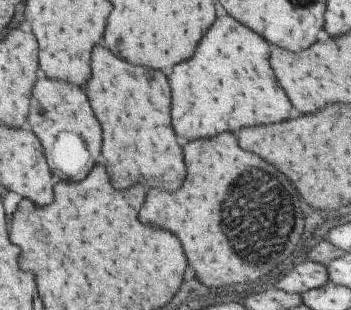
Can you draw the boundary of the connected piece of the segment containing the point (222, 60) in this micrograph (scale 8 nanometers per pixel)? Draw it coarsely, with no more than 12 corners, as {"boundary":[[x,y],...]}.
{"boundary":[[219,16],[169,76],[183,140],[291,118],[253,30]]}

